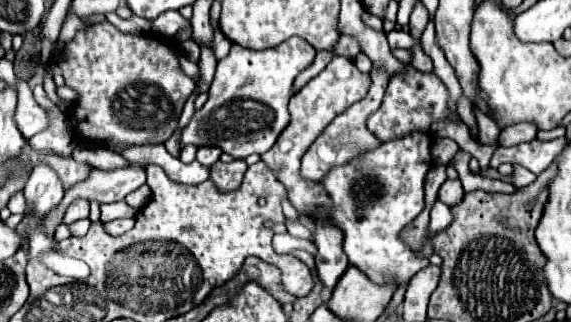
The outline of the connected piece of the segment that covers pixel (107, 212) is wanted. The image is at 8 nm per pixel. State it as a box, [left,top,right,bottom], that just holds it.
[100,202,136,222]

